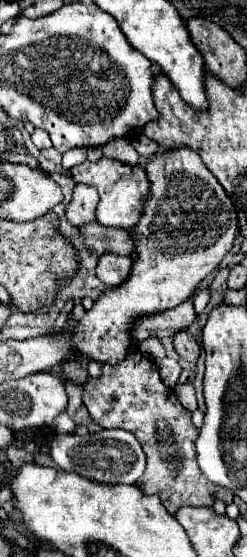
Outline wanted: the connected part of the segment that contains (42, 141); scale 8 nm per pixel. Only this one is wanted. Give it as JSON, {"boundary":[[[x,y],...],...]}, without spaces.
{"boundary":[[[36,129],[36,131],[32,133],[32,141],[34,141],[34,145],[36,145],[38,149],[48,149],[48,147],[52,147],[50,135],[48,135],[44,129]]]}

